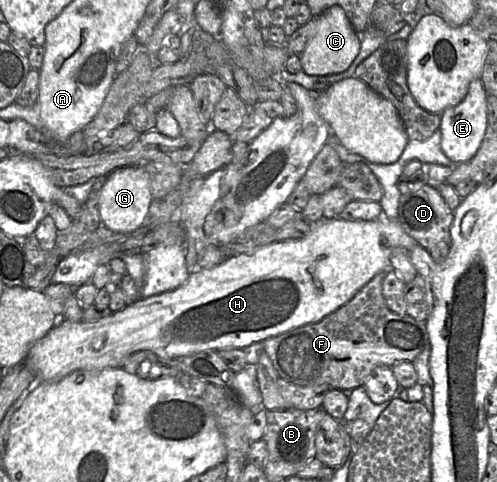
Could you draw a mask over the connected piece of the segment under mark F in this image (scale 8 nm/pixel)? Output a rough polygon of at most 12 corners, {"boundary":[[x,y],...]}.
{"boundary":[[375,275],[316,323],[262,341],[279,377],[363,386],[413,362],[427,323],[386,305]]}

